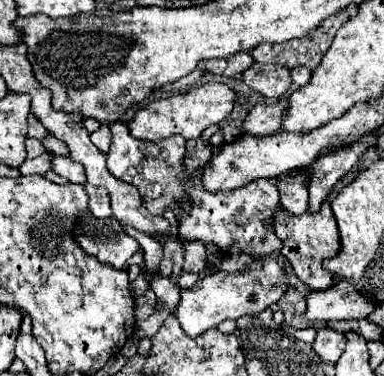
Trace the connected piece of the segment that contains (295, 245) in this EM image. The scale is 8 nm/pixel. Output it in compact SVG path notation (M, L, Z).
M325 202L325 206L321 206L321 210L317 214L305 212L301 216L293 216L285 208L281 208L275 214L275 236L283 242L281 254L289 260L297 278L301 282L305 282L311 290L325 290L339 282L337 274L331 274L329 270L323 268L323 260L333 258L341 250L341 238L339 238L337 222L331 212L329 202Z

